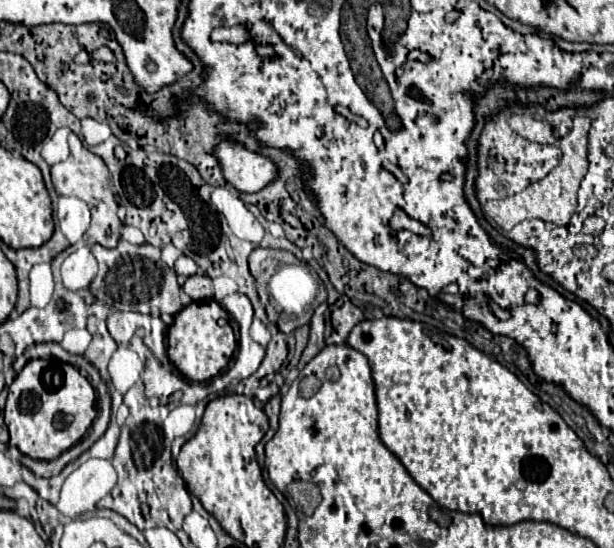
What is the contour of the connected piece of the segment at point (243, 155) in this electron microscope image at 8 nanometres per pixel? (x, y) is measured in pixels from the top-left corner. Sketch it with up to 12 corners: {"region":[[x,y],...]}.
{"region":[[237,143],[215,149],[225,179],[257,193],[275,165]]}

